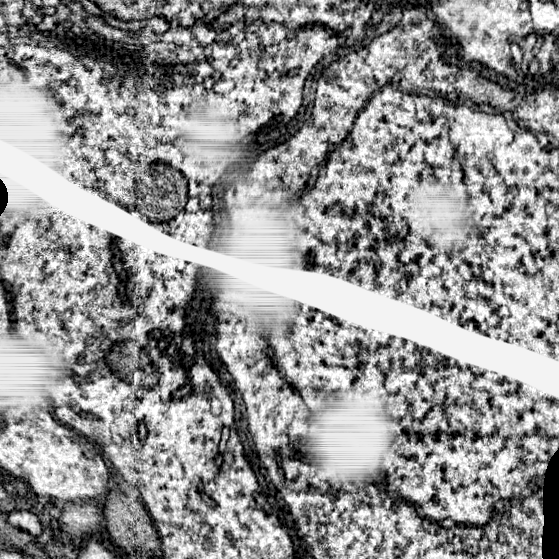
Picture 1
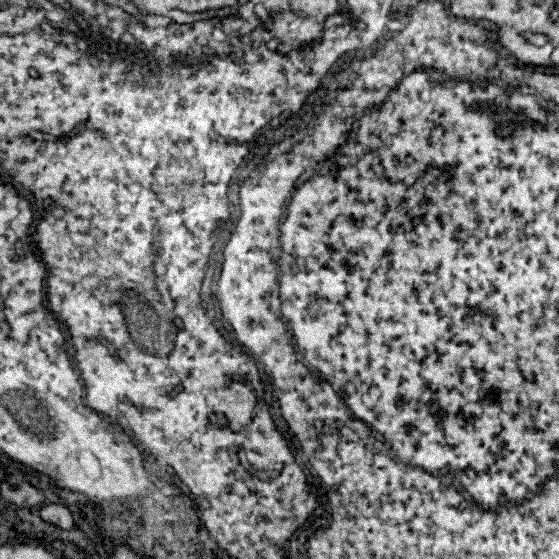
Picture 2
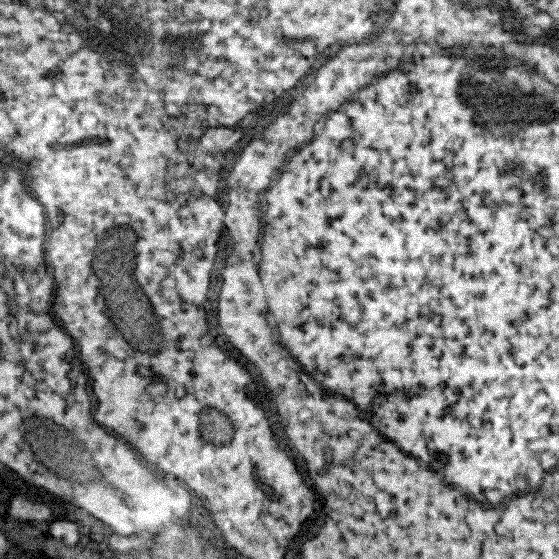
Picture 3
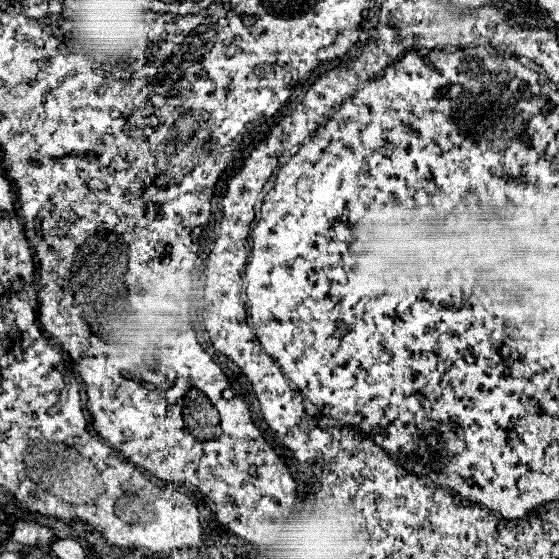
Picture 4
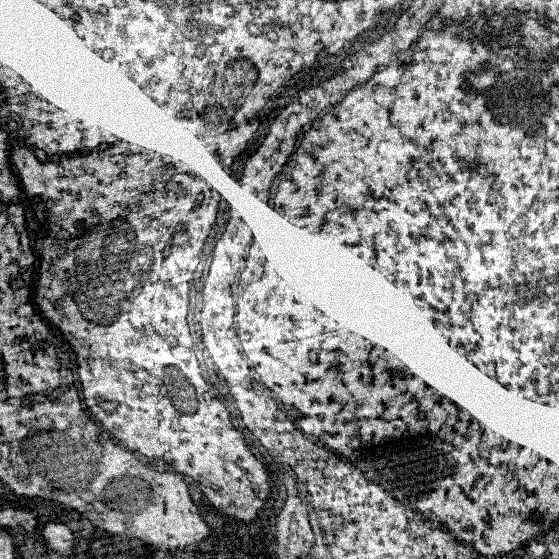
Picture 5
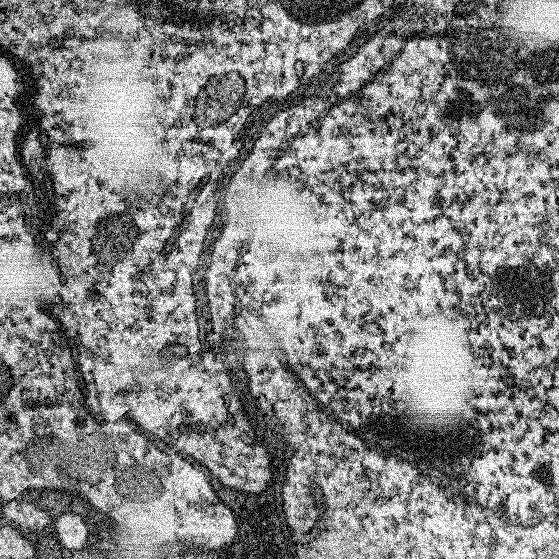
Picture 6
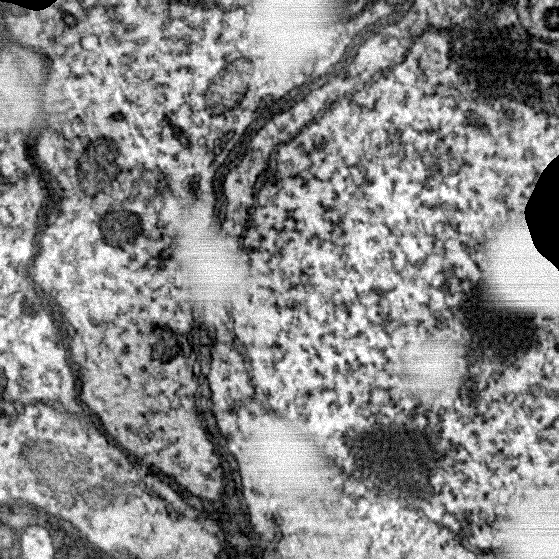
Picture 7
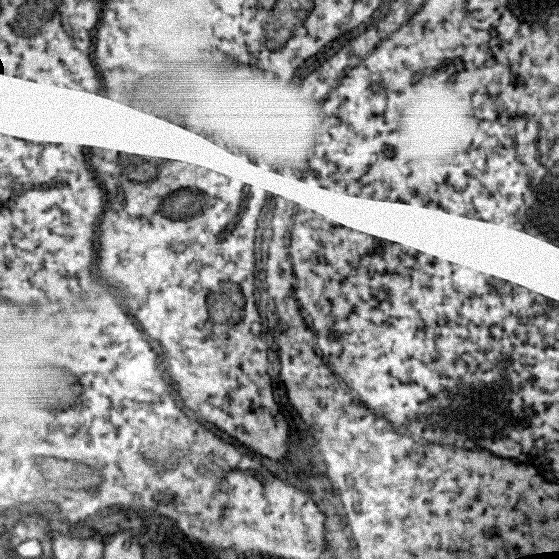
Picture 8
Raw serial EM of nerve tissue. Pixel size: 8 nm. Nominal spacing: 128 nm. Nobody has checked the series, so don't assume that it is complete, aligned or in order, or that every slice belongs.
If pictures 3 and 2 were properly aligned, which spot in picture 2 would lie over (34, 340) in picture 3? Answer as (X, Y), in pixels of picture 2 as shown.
(27, 327)

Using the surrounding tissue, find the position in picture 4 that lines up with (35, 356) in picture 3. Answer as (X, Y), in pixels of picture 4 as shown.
(25, 372)

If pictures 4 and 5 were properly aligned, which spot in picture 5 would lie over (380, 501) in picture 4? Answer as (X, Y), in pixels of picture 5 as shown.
(361, 515)

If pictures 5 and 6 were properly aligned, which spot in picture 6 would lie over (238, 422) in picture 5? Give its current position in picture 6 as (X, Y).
(258, 398)

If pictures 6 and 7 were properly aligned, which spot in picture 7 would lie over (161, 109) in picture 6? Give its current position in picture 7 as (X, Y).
(162, 107)

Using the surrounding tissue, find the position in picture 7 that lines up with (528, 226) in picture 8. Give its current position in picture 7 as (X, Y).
(455, 314)

